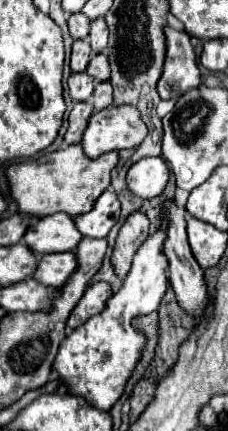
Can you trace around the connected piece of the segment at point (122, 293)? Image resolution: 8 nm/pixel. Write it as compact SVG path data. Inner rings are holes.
M162 225L140 245L140 249L134 255L130 273L126 275L120 291L108 299L106 309L100 315L90 317L80 329L74 329L72 335L68 335L60 343L54 361L58 379L70 393L82 395L96 409L110 411L114 407L114 403L122 397L136 363L142 357L146 335L134 325L134 319L150 311L156 311L168 289L168 259L164 255L164 239L166 227Z

